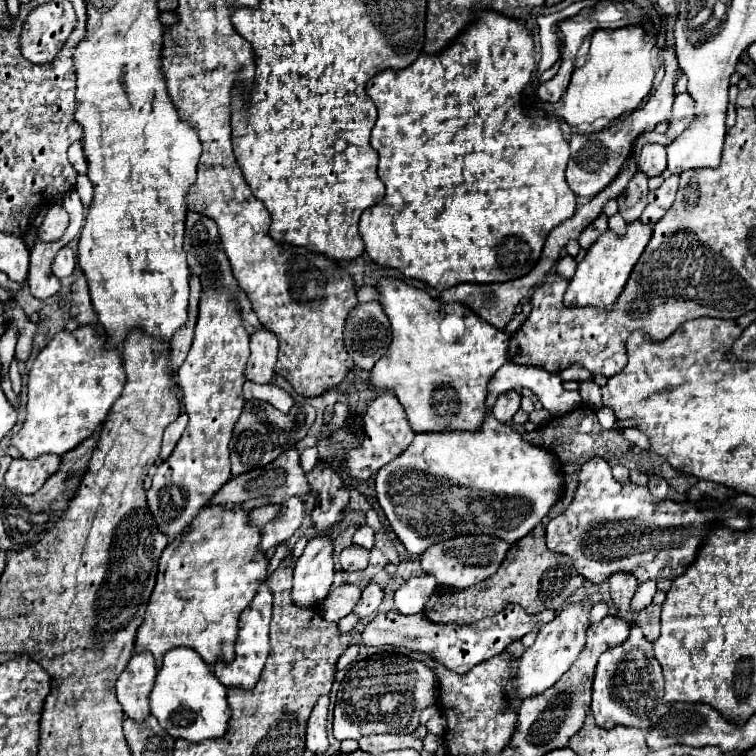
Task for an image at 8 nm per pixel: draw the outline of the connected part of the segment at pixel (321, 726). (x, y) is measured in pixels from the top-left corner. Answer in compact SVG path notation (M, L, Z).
M322 695L322 699L318 699L318 707L314 707L308 719L308 729L306 729L306 749L316 755L326 753L328 749L326 715L328 715L328 697Z

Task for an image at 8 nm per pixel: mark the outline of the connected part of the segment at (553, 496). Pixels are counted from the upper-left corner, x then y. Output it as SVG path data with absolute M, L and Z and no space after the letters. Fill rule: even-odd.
M506 363L494 373L488 383L486 417L478 431L418 433L412 445L394 461L390 461L390 465L382 467L374 479L380 507L410 555L420 555L428 547L454 539L458 535L494 535L512 545L528 535L560 499L564 477L560 473L560 461L556 459L556 455L526 443L518 431L514 431L506 423L496 421L492 415L492 405L496 397L508 389L530 389L532 393L536 393L536 397L540 397L543 408L552 415L568 413L578 403L582 403L578 391L566 391L562 387L562 379L558 373L548 373L528 365Z

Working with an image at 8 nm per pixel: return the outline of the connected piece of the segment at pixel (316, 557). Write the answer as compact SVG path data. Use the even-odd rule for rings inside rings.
M316 535L308 541L304 553L296 561L294 569L294 603L298 607L310 607L320 601L330 591L334 579L334 541L324 535Z

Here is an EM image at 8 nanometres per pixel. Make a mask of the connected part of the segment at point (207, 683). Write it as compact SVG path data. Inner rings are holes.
M174 647L164 655L164 663L156 673L154 689L150 693L150 713L172 737L182 737L192 743L216 739L226 733L230 719L226 687L222 687L210 665L194 649Z

